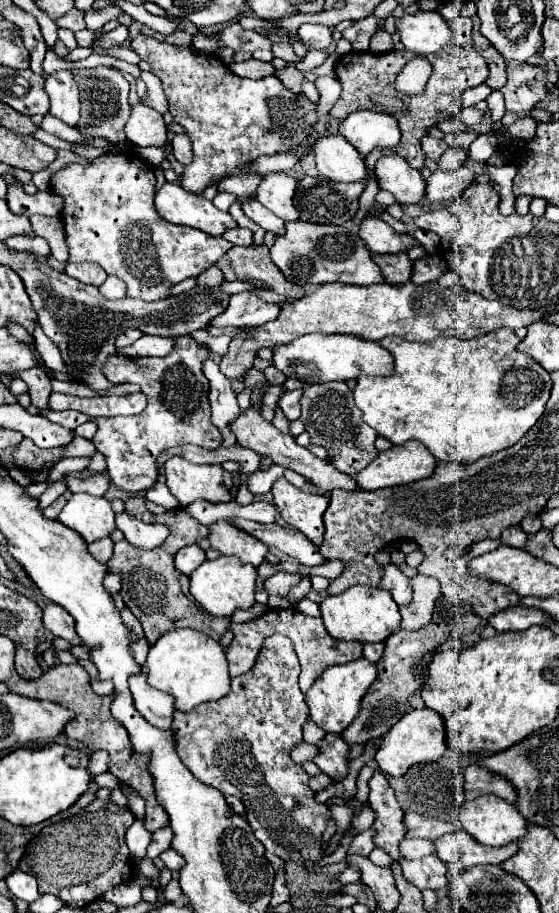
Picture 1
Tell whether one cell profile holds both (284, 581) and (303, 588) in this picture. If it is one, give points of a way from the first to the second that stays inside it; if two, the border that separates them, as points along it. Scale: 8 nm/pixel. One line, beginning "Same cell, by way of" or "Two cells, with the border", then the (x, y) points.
Two cells, with the border (287, 596), (288, 592), (296, 584), (298, 584), (298, 582), (300, 582), (300, 580), (303, 578), (303, 575)

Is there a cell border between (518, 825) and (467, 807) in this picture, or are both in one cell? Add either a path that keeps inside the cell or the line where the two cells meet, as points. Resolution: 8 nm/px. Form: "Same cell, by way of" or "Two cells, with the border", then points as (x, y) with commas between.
Same cell, by way of (491, 816)

